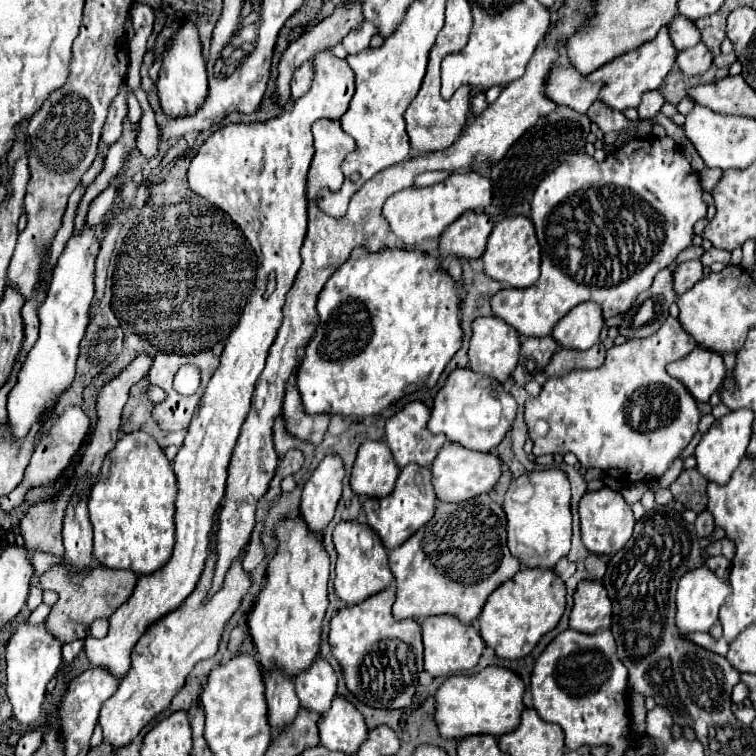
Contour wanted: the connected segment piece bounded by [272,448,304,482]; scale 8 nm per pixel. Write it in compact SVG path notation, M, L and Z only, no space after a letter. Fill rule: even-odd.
M296 448L288 450L288 452L280 458L280 464L278 464L278 468L276 468L276 474L274 474L272 482L280 482L284 476L290 476L290 474L298 472L302 464L304 464L304 456L302 456L302 452L296 450Z

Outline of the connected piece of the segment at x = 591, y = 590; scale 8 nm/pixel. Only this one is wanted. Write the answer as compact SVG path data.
M582 580L574 592L574 606L570 612L570 628L584 634L610 628L612 604L606 588L594 580Z

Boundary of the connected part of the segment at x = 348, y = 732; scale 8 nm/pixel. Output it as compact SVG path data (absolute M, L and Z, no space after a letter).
M334 696L330 710L320 716L318 730L324 748L340 750L344 754L356 752L368 736L362 714L344 696Z

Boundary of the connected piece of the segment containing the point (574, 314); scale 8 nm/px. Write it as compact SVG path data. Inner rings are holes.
M582 302L574 306L552 330L552 336L562 348L588 350L600 340L604 316L600 304Z

